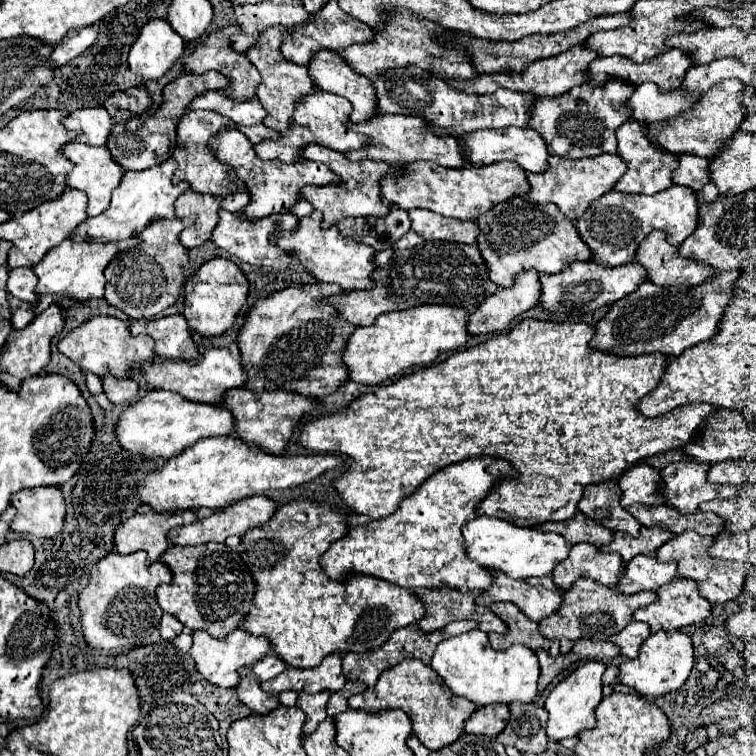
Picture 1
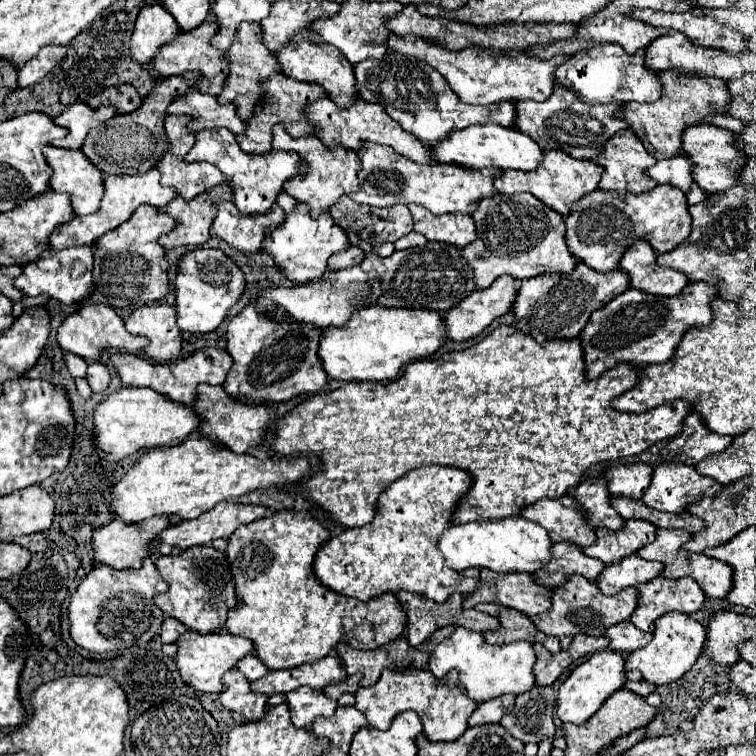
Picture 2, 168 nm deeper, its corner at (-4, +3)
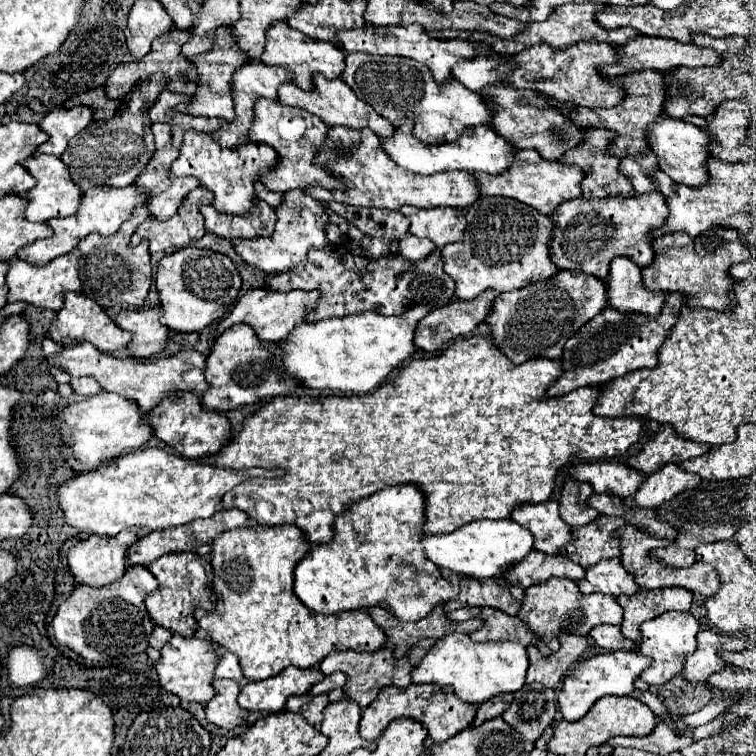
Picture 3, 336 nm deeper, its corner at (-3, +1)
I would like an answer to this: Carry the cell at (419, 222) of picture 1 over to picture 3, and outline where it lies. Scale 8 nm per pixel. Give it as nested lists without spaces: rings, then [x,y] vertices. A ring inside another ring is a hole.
[[[403,205],[399,211],[405,217],[409,217],[411,235],[425,237],[425,239],[433,241],[439,249],[443,245],[457,243],[463,239],[467,221],[465,221],[465,211],[461,211],[461,209],[451,209],[451,207],[417,209],[411,205]]]

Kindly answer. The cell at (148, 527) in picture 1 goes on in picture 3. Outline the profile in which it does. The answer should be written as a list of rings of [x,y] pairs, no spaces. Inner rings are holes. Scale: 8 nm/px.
[[[125,529],[117,537],[101,537],[101,535],[89,535],[75,543],[69,551],[69,569],[75,577],[77,583],[81,585],[91,585],[91,587],[103,587],[111,585],[117,579],[123,577],[127,571],[127,557],[129,549],[137,543],[139,539],[139,529]]]

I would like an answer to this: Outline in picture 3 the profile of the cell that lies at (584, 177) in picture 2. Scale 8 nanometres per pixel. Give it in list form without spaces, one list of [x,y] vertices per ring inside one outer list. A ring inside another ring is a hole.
[[[521,149],[517,153],[517,161],[513,163],[513,169],[501,173],[501,175],[489,175],[489,173],[475,173],[479,181],[481,195],[489,197],[513,197],[521,203],[527,203],[535,207],[543,215],[553,215],[555,209],[569,199],[575,199],[581,195],[581,181],[585,179],[585,173],[575,165],[563,165],[559,161],[547,161],[533,149]]]

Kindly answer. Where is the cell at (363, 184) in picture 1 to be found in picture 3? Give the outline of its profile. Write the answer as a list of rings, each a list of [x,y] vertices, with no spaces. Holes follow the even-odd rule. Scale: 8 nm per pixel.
[[[259,99],[255,105],[255,121],[253,121],[253,129],[249,131],[249,139],[253,143],[271,145],[281,157],[281,165],[277,165],[273,173],[265,173],[265,177],[261,177],[261,183],[269,191],[277,191],[277,193],[287,193],[291,189],[307,189],[307,187],[345,189],[345,183],[341,179],[327,173],[323,165],[315,163],[317,149],[325,141],[327,131],[329,127],[319,117],[307,113],[305,109],[281,105],[269,99]]]

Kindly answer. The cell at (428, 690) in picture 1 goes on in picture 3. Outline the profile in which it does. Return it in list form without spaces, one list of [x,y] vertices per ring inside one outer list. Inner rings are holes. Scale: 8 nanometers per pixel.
[[[409,685],[405,689],[399,687],[385,687],[381,693],[375,697],[375,701],[363,709],[361,721],[359,721],[359,733],[363,739],[379,739],[387,725],[395,721],[397,717],[411,717],[419,723],[423,723],[429,731],[429,737],[435,743],[443,743],[463,729],[471,727],[473,717],[475,717],[475,707],[471,703],[461,701],[451,689],[441,689],[437,685]]]

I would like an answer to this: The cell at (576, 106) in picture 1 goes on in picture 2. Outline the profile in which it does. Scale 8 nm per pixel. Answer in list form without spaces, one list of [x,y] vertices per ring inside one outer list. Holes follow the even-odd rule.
[[[556,85],[552,95],[542,103],[518,101],[514,127],[518,131],[530,135],[542,149],[562,149],[562,151],[568,151],[570,157],[592,159],[592,157],[596,157],[596,149],[600,149],[616,131],[628,127],[624,121],[618,121],[614,117],[614,111],[618,111],[618,109],[620,109],[620,105],[616,105],[616,103],[588,105],[588,103],[580,101],[578,95],[574,95],[572,91]],[[592,123],[598,123],[600,131],[588,129]]]

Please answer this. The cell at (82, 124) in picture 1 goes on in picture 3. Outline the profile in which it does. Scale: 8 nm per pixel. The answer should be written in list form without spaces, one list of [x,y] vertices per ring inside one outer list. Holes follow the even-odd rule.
[[[73,107],[73,109],[53,109],[39,127],[49,135],[49,141],[39,145],[39,153],[51,153],[61,157],[67,149],[69,139],[73,139],[81,129],[85,129],[93,121],[91,107]]]

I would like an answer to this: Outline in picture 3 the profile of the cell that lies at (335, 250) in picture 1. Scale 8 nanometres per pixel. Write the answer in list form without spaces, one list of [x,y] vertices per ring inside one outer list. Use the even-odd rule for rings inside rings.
[[[289,191],[283,195],[283,203],[277,207],[277,225],[273,235],[259,239],[241,239],[233,241],[235,251],[253,267],[265,273],[283,273],[291,271],[297,265],[305,265],[307,253],[311,247],[325,249],[329,245],[325,225],[329,225],[329,215],[323,203],[311,199],[303,191]]]

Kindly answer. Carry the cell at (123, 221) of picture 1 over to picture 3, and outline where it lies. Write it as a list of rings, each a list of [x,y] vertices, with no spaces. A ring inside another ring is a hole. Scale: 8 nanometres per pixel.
[[[129,185],[125,189],[117,189],[117,187],[93,187],[87,189],[83,193],[83,201],[81,201],[81,209],[73,215],[73,217],[65,217],[65,219],[53,219],[49,221],[49,225],[53,227],[53,237],[49,239],[41,239],[35,241],[31,247],[27,245],[25,249],[21,249],[21,253],[17,253],[17,257],[21,257],[23,261],[31,261],[37,265],[45,265],[47,261],[69,253],[71,249],[77,247],[77,243],[87,237],[89,233],[99,233],[99,235],[113,235],[119,231],[121,223],[125,223],[133,209],[139,205],[145,205],[149,199],[149,191],[145,187],[137,187],[137,185]]]

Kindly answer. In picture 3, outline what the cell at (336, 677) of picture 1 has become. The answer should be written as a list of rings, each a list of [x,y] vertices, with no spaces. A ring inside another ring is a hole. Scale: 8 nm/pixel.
[[[289,667],[285,673],[279,673],[275,677],[245,683],[237,697],[237,703],[249,711],[261,709],[267,713],[277,713],[285,707],[289,695],[309,693],[311,685],[319,683],[321,679],[323,673],[319,669]]]

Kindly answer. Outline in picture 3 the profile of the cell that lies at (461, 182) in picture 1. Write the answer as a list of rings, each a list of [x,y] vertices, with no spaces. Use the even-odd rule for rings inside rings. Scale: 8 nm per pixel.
[[[329,129],[325,143],[321,145],[321,153],[317,153],[317,163],[329,169],[335,177],[343,179],[347,191],[327,191],[321,187],[305,189],[317,201],[343,201],[355,207],[379,207],[379,209],[399,209],[403,205],[423,207],[423,205],[437,205],[437,207],[455,207],[467,209],[479,199],[479,185],[471,173],[449,171],[449,173],[435,173],[429,177],[417,175],[413,171],[401,169],[393,159],[383,151],[379,137],[369,129]]]

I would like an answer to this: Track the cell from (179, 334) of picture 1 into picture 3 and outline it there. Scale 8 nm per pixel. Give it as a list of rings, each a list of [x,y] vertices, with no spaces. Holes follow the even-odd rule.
[[[161,305],[149,309],[123,309],[115,315],[115,323],[133,335],[127,347],[129,355],[149,359],[167,347],[167,327],[159,321]]]

